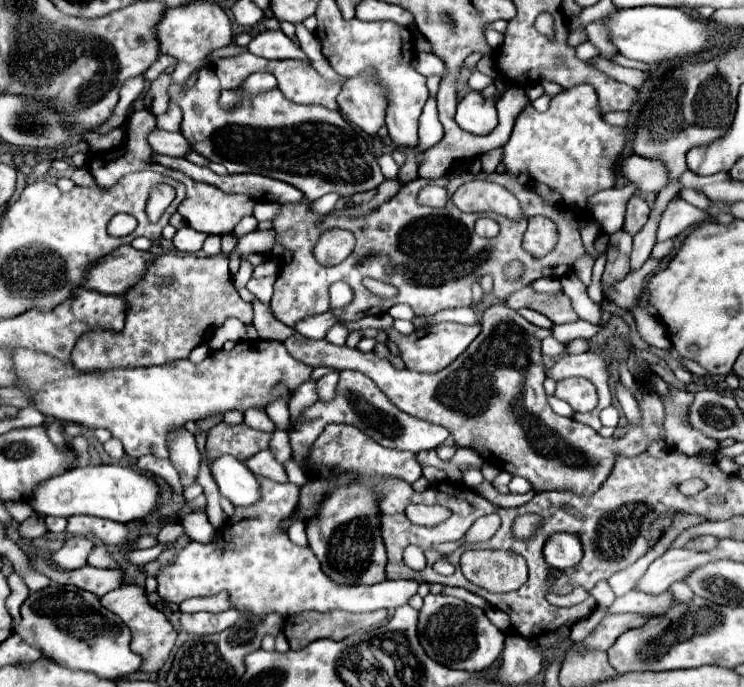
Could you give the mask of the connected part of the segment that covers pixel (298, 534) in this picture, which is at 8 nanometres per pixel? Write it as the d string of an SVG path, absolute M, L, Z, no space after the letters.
M292 520L292 528L288 528L288 536L294 544L298 546L308 546L306 540L306 532L304 532L304 524L300 524L300 520Z

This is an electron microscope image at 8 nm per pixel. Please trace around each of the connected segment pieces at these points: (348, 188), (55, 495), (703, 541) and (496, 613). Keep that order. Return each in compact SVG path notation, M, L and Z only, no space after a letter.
M212 68L200 70L194 88L182 90L182 85L173 84L168 93L170 100L180 106L180 130L192 150L212 162L224 164L230 174L254 172L282 180L296 186L308 202L328 192L352 196L374 190L386 180L362 134L356 132L338 110L290 102L278 88L252 96L252 100L244 100L244 104L232 110L224 110L220 108L220 80Z
M100 464L72 468L60 476L38 484L28 498L28 504L40 516L68 518L74 514L88 514L114 522L132 522L150 514L156 508L156 498L158 486L150 476L134 472L132 468L122 468L118 464Z
M696 536L686 546L704 546L704 552L708 552L716 546L716 542L718 542L718 538L714 538L714 536Z
M488 608L486 616L488 616L488 620L490 620L496 628L500 628L502 632L510 630L510 620L508 620L508 614L506 614L506 612L500 612L498 608Z

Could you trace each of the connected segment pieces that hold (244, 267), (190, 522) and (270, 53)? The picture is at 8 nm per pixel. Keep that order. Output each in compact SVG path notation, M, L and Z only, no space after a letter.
M241 260L240 268L233 277L233 282L236 290L240 287L245 286L252 277L254 267L246 260Z
M200 510L198 512L182 512L180 514L180 522L186 528L188 536L192 540L196 540L196 542L210 542L214 532L216 532L212 528L212 524L208 522L206 512L200 512Z
M266 30L252 38L246 46L248 52L264 58L306 58L306 54L280 30Z

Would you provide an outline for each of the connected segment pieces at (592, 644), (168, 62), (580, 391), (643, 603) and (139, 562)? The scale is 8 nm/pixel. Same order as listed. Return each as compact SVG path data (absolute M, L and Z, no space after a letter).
M608 614L598 628L594 630L592 636L588 636L588 640L584 640L580 646L586 648L598 648L598 650L608 650L614 640L624 634L630 628L636 626L644 626L650 620L650 616L636 616L636 614Z
M162 54L162 56L158 56L158 60L144 72L144 78L146 78L146 82L152 82L152 80L156 80L162 72L166 72L170 66L174 66L176 64L176 58L172 58L172 56L166 56L166 54Z
M578 376L560 380L554 396L568 402L574 408L574 412L590 412L598 404L598 394L596 394L594 384L586 378L578 378Z
M630 590L626 596L620 596L614 600L614 604L610 606L610 612L636 612L636 614L656 612L656 616L660 616L666 610L670 610L672 604L674 604L674 598L668 592L664 592L662 596L646 596L644 592Z
M158 544L158 546L154 546L154 548L146 548L146 550L132 550L132 552L128 552L128 554L124 556L124 560L130 562L130 564L134 564L134 566L144 566L144 564L156 560L156 558L160 556L160 552L166 550L168 546L172 546L172 544L166 544L166 546L160 546L160 544Z

